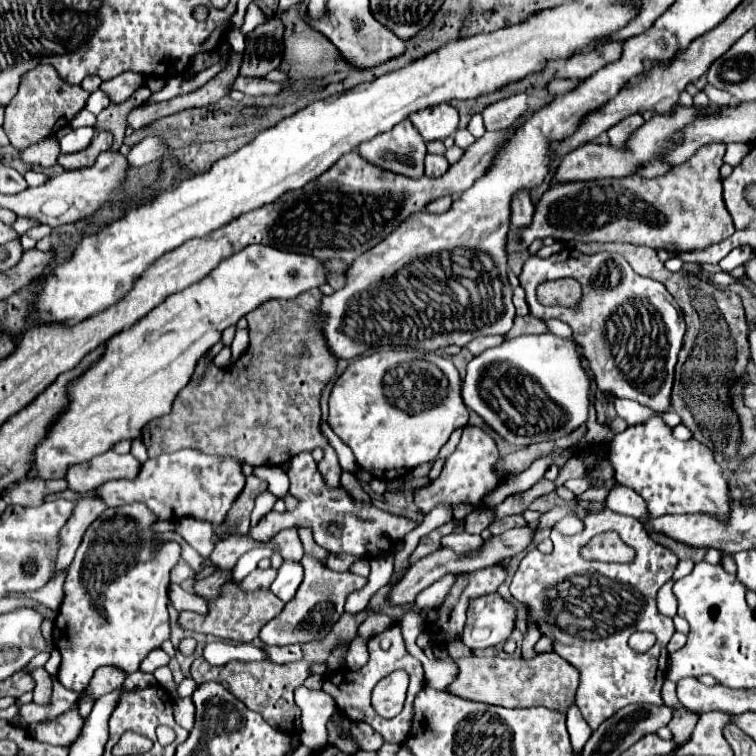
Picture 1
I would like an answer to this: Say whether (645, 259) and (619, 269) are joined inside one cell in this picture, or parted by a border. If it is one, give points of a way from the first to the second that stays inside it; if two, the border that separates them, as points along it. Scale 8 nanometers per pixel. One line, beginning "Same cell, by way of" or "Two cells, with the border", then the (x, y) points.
Two cells, with the border (569, 248), (588, 255), (604, 251), (618, 252), (637, 274), (642, 274), (664, 284), (669, 294), (673, 295), (676, 305)

